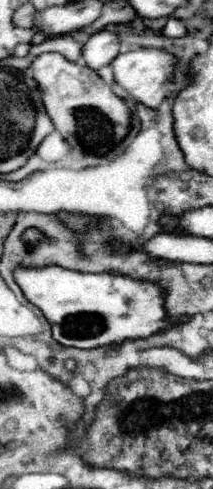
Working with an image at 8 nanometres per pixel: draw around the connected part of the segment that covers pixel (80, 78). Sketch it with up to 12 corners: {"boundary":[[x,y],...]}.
{"boundary":[[33,63],[55,129],[105,155],[129,131],[129,109],[83,63]]}

